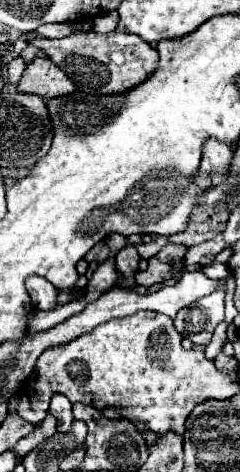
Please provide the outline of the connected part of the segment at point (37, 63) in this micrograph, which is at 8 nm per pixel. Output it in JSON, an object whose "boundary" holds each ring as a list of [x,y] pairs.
{"boundary":[[[34,59],[26,65],[16,91],[52,99],[70,95],[74,91],[74,83],[50,59]]]}

